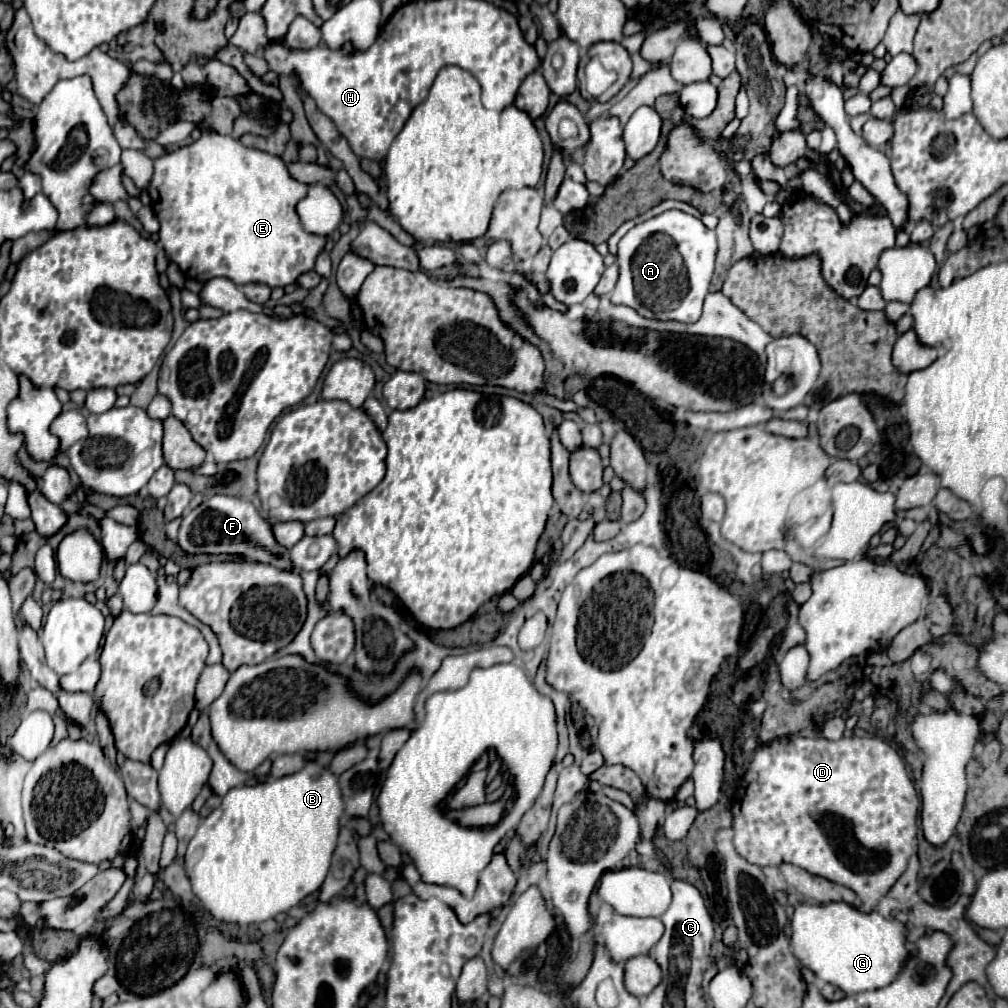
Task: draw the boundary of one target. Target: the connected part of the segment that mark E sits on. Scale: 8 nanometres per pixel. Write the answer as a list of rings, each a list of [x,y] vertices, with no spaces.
[[[203,131],[191,145],[167,151],[153,159],[153,163],[155,173],[149,183],[149,195],[153,213],[161,223],[159,241],[187,279],[205,283],[207,279],[227,277],[235,285],[263,283],[273,289],[295,285],[301,275],[313,271],[329,237],[313,235],[303,229],[295,207],[307,195],[309,185],[293,179],[281,157],[247,149],[231,135]]]

